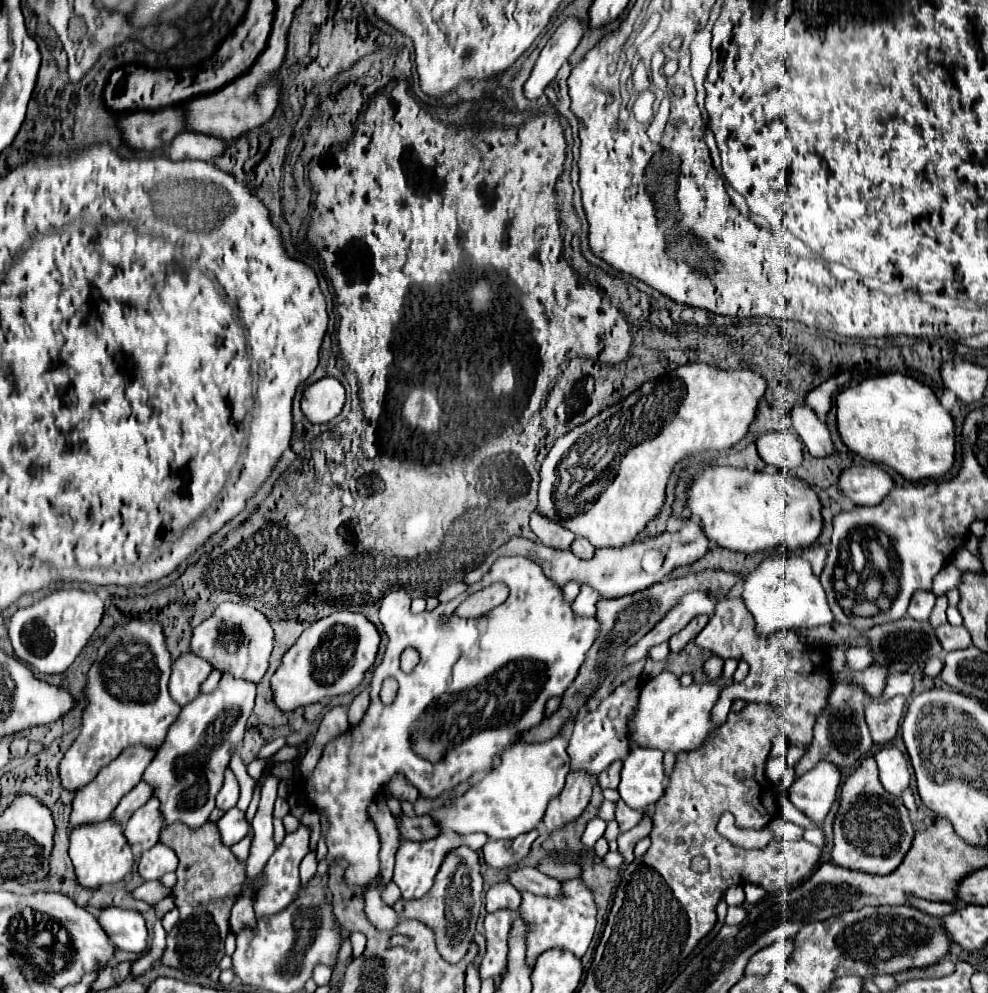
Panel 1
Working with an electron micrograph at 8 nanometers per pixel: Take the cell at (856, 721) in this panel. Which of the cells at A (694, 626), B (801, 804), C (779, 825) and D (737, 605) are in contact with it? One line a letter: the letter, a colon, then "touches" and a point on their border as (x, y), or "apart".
A: apart
B: touches (817, 763)
C: apart
D: touches (818, 716)

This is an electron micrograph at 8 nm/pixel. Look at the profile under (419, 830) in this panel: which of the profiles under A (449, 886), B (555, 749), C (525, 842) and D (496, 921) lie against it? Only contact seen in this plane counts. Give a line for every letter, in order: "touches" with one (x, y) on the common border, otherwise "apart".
A: apart
B: touches (433, 822)
C: apart
D: apart

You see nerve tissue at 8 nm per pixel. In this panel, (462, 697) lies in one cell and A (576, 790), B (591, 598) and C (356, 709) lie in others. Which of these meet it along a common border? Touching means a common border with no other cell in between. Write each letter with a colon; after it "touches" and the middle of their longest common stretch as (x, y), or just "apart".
A: apart
B: touches (579, 613)
C: touches (366, 710)

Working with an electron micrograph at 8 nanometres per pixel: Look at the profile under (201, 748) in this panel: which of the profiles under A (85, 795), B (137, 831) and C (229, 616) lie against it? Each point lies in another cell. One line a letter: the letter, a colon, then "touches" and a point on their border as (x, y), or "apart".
A: touches (149, 763)
B: touches (159, 808)
C: touches (239, 677)

